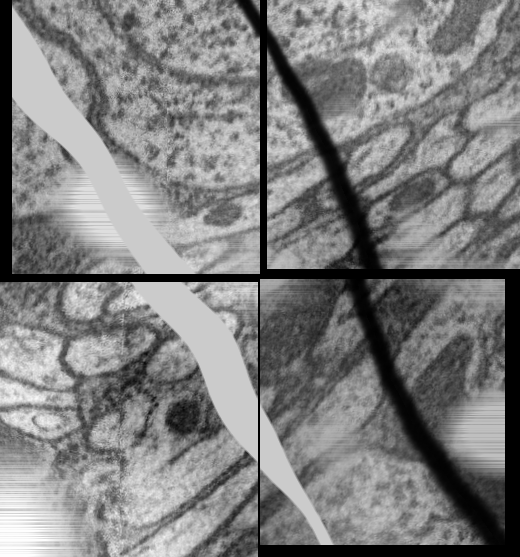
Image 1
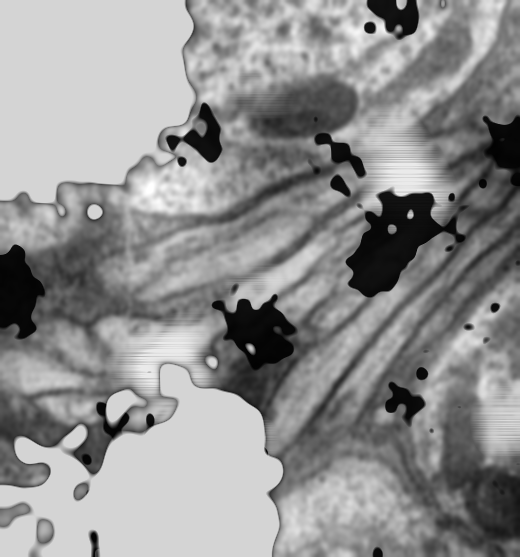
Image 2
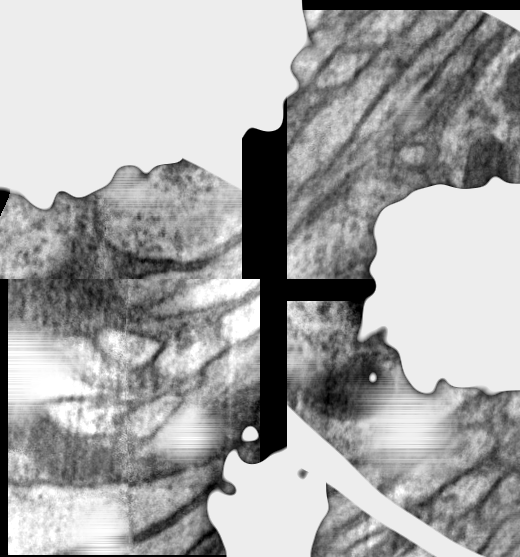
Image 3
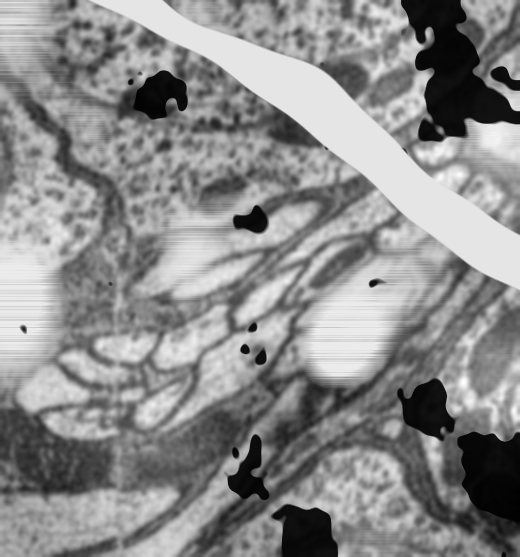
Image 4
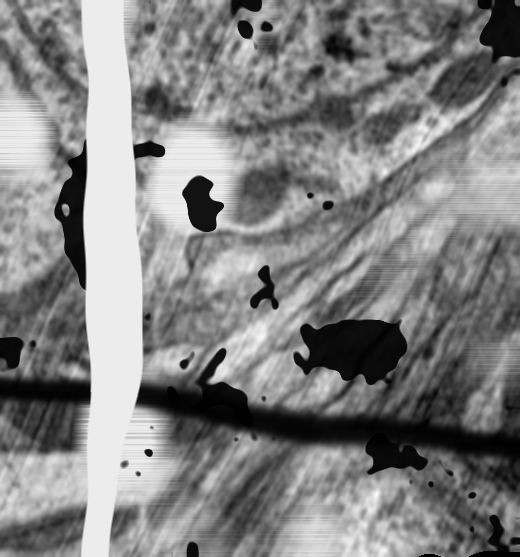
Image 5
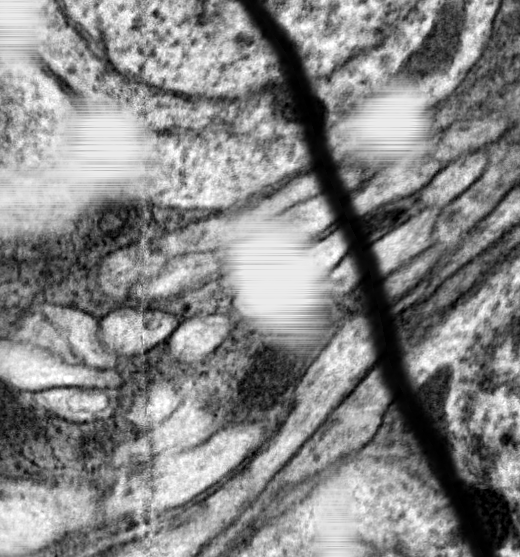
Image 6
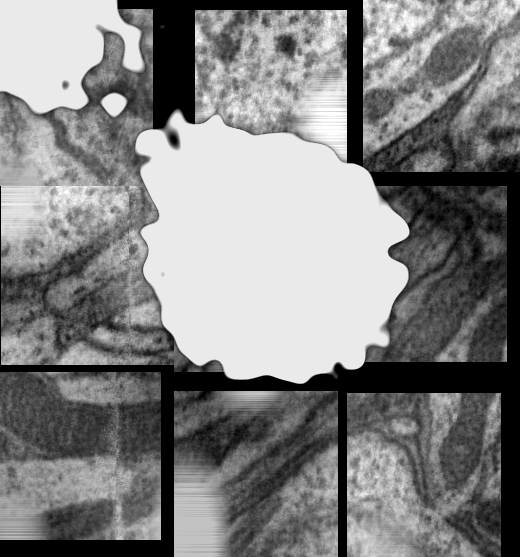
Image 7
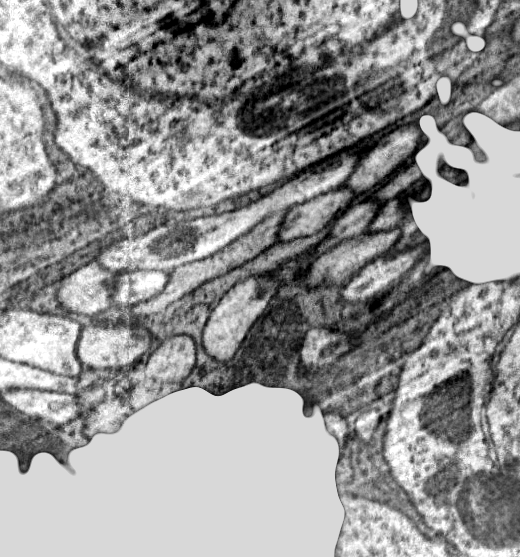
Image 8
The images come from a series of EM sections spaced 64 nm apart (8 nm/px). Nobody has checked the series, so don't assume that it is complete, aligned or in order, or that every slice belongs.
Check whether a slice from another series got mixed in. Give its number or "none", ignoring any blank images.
none

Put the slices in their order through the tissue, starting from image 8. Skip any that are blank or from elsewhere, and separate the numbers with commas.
8, 1, 6, 2, 3, 4, 5, 7

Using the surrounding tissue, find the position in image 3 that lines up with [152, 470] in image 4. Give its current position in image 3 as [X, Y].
[161, 467]

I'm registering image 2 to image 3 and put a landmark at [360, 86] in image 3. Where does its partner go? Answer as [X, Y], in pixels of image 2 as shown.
[340, 344]

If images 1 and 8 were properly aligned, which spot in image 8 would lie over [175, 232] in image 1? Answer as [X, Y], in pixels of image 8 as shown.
[135, 254]

